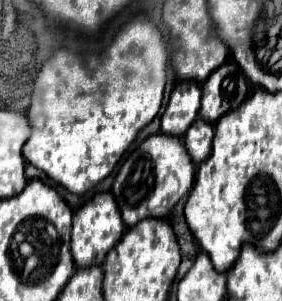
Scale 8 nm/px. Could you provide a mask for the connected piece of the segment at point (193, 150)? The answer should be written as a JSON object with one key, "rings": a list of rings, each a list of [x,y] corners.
{"rings":[[[197,118],[191,128],[187,130],[187,134],[183,136],[185,148],[191,156],[191,160],[195,164],[205,162],[205,156],[209,156],[211,152],[211,142],[213,142],[213,126],[205,124],[205,120]]]}

